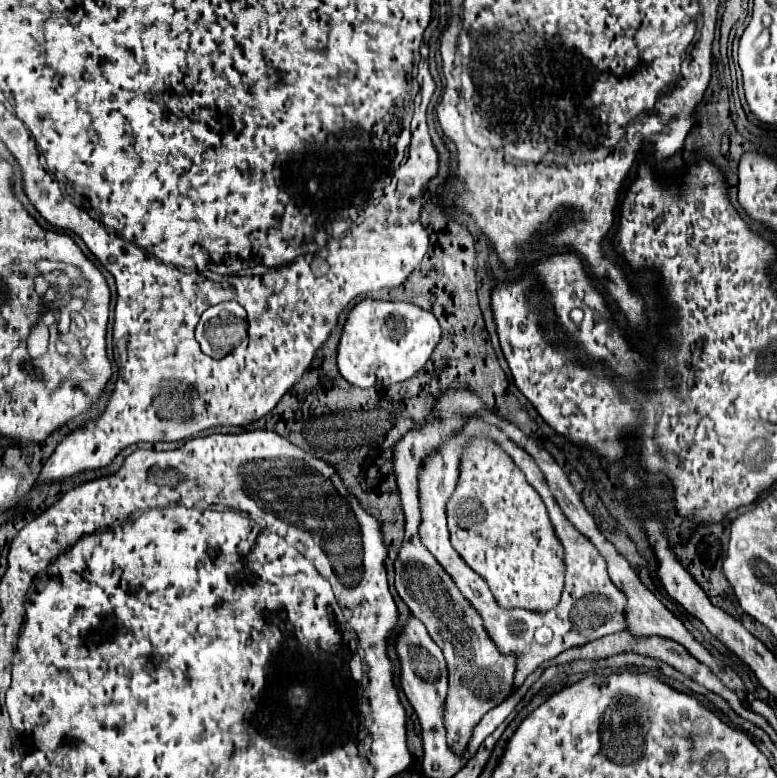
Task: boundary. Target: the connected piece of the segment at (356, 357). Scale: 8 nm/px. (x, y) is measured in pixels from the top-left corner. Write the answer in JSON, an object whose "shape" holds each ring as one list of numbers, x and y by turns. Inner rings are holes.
{"shape":[[366,298,358,302,342,328,338,342,338,370,354,386,390,386,412,378,424,368,440,340,440,326,432,312,408,302]]}

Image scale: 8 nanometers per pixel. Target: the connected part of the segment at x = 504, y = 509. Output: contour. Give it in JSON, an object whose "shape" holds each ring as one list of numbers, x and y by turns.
{"shape":[[474,438,464,448,460,458,460,476,454,494,446,504,450,544,460,558,480,574,494,600,502,608,528,608,532,612,548,612,560,602,564,590,564,548,554,534,546,506,540,494,526,482,512,458,490,438]]}

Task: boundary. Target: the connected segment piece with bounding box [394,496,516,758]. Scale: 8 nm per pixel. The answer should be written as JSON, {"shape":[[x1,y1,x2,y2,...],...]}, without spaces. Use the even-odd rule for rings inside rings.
{"shape":[[404,496,404,538,394,560,394,588,398,596,406,602,410,612,422,620,428,634,446,656,448,664,448,694,444,700,444,728,446,740,452,752,460,758,466,756,474,726,482,716,502,704,512,688,512,676,516,672,516,660,512,656,500,656,488,640,488,632,480,624,478,612,466,604,460,590,452,584,452,578,432,560,432,554,420,544,418,524,420,524,420,504,412,504,412,496]]}

